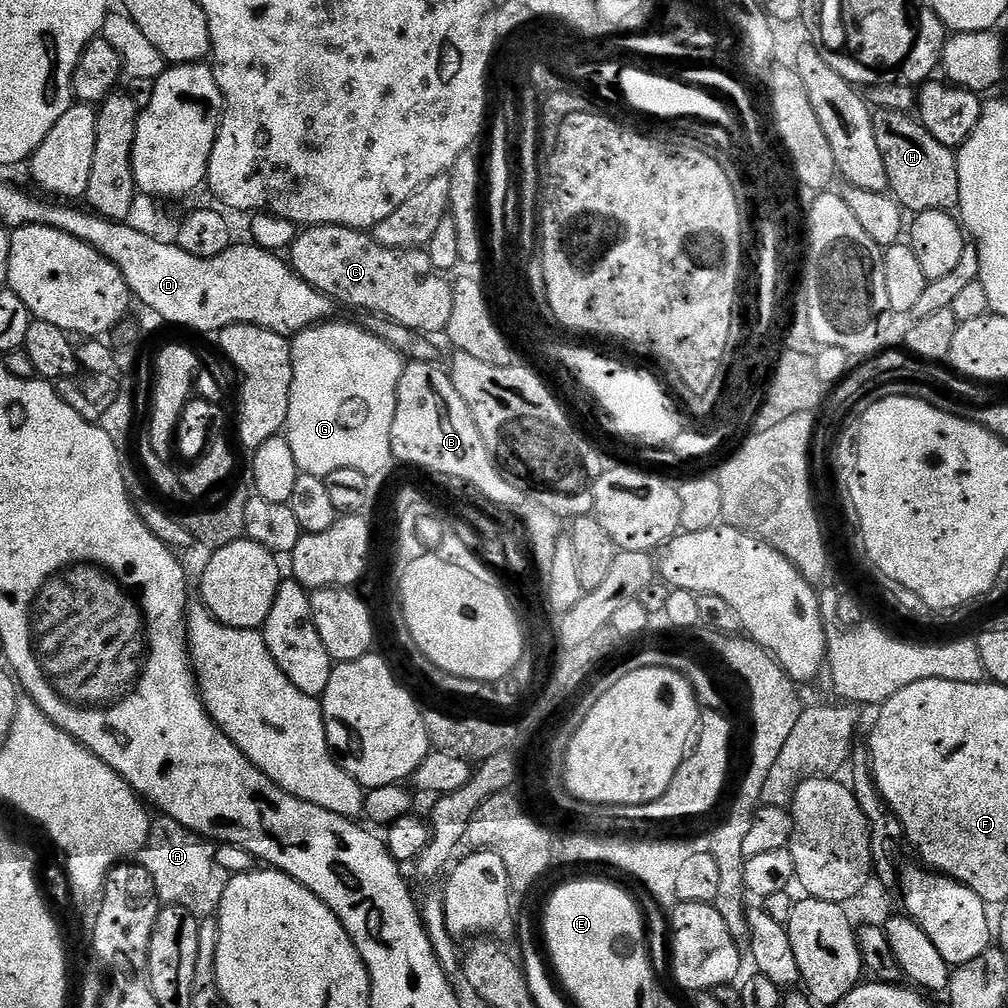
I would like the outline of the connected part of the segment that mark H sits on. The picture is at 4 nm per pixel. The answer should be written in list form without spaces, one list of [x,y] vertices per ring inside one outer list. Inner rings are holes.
[[[885,108],[873,111],[872,125],[874,138],[878,138],[878,150],[882,150],[882,162],[886,162],[888,192],[892,199],[899,202],[908,214],[926,210],[952,212],[960,203],[956,152],[942,146],[942,142],[927,132],[919,119],[906,112]]]

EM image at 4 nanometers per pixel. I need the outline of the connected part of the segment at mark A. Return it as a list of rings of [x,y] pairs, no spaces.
[[[167,818],[153,819],[148,833],[148,845],[142,853],[142,865],[150,872],[156,892],[165,905],[177,904],[198,918],[208,918],[219,909],[222,894],[226,890],[230,875],[216,861],[216,854],[211,843],[205,842],[195,832],[183,828],[178,822]]]

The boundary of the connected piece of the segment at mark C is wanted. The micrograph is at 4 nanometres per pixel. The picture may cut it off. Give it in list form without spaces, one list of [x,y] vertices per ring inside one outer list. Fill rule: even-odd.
[[[337,224],[305,227],[292,243],[290,263],[306,283],[333,302],[341,300],[352,308],[377,312],[377,317],[415,332],[443,333],[454,310],[449,277],[437,272],[427,251],[387,248],[358,228],[343,228]]]

